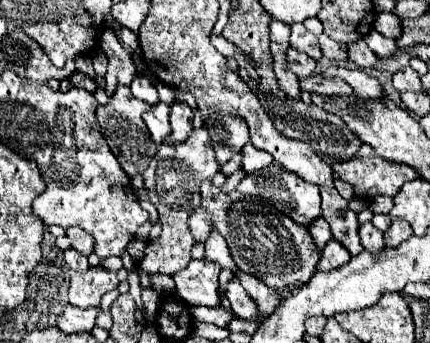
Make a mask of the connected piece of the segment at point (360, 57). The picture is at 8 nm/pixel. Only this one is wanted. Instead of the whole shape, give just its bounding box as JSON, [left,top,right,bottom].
[347,40,378,68]

